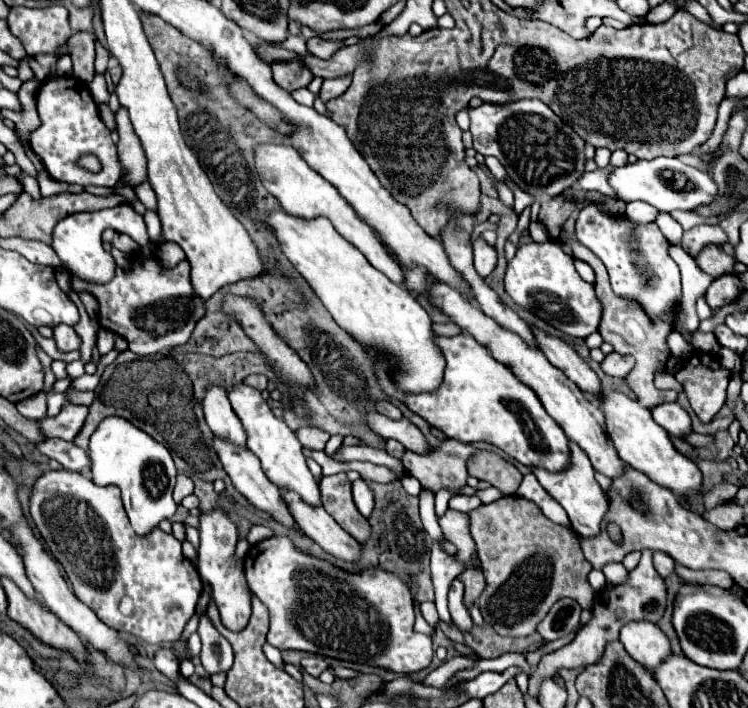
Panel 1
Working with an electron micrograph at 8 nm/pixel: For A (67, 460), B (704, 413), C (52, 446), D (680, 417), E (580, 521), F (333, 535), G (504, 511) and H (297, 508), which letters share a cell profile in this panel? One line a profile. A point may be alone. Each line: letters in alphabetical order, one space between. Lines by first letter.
A C
B
D
E
F H
G

